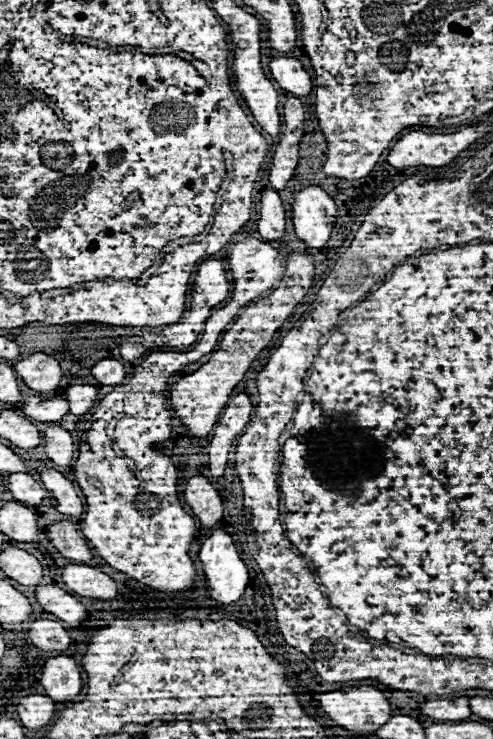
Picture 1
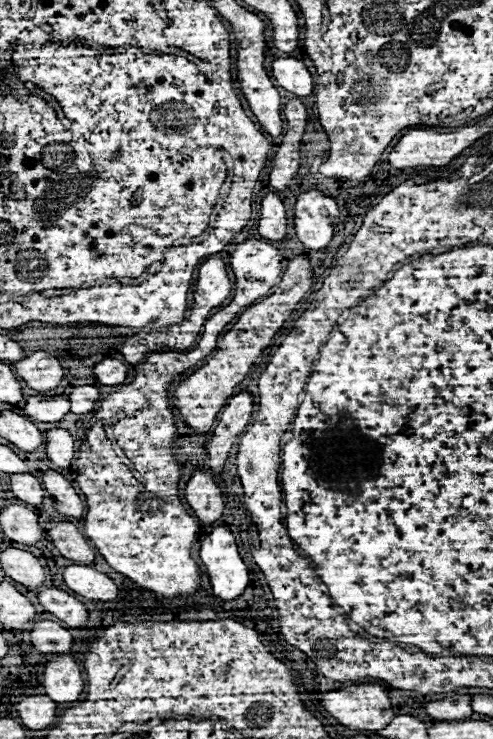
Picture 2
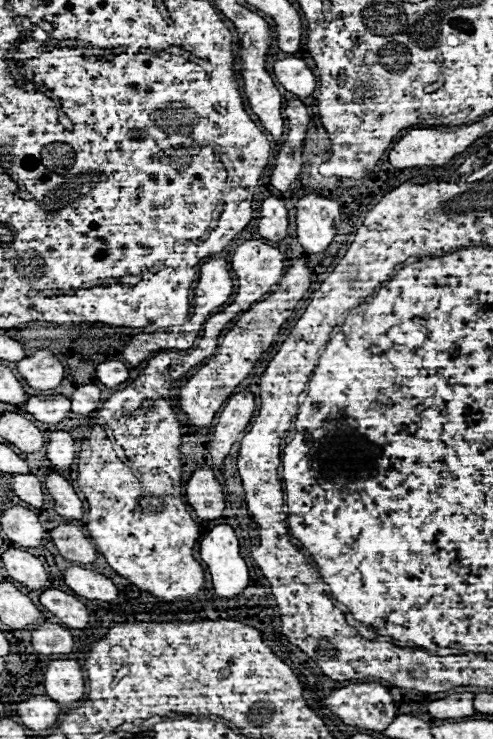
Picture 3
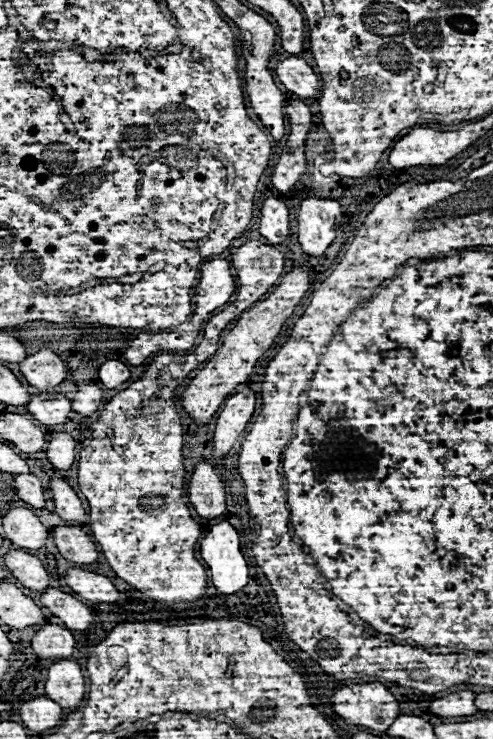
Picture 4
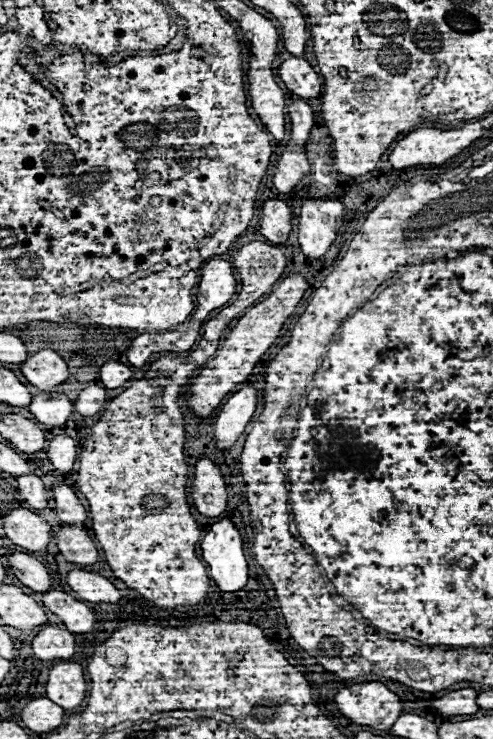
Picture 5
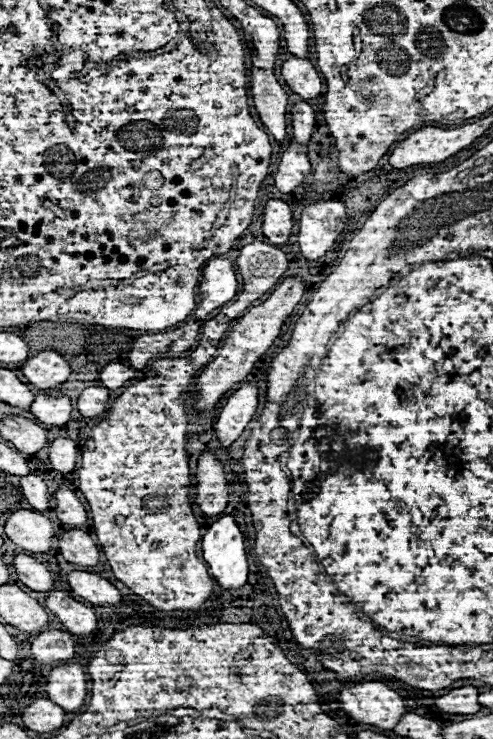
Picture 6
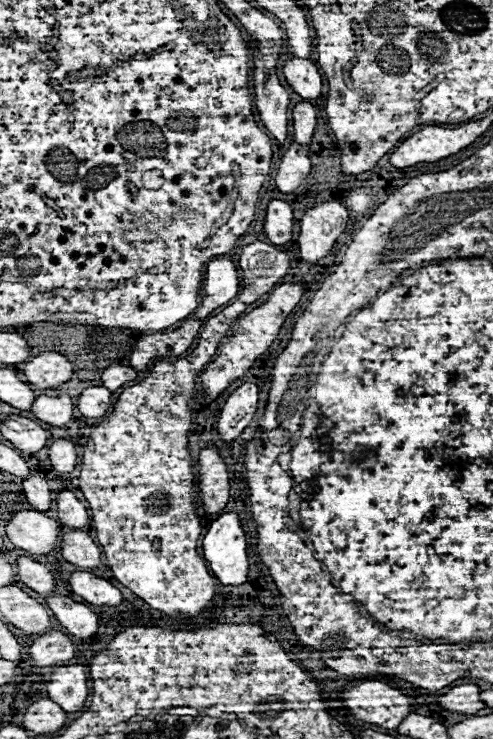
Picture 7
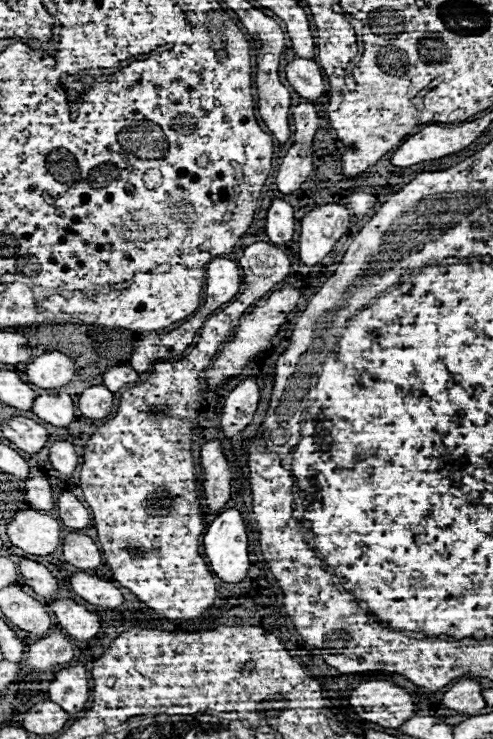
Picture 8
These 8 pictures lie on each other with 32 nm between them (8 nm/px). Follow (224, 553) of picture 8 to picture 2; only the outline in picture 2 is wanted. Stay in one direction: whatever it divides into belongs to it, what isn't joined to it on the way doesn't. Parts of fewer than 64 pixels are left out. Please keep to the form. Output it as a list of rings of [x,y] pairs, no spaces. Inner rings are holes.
[[[216,526],[202,540],[200,560],[204,564],[204,572],[210,578],[212,596],[222,602],[230,602],[242,596],[250,582],[248,568],[238,554],[232,532],[226,526]]]

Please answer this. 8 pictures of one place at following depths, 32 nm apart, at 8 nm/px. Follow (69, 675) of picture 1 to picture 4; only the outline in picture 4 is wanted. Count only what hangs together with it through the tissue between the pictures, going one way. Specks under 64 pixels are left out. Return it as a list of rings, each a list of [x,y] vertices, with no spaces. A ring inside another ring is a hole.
[[[56,660],[48,668],[46,696],[60,704],[62,708],[76,708],[84,698],[86,682],[80,664],[72,660]]]

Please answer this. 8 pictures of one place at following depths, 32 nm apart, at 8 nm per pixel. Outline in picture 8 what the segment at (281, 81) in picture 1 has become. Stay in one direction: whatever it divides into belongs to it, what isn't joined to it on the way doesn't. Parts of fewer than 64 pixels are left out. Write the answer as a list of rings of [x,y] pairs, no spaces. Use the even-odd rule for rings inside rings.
[[[294,58],[284,68],[290,86],[308,100],[316,100],[324,92],[324,78],[320,66],[308,58]]]

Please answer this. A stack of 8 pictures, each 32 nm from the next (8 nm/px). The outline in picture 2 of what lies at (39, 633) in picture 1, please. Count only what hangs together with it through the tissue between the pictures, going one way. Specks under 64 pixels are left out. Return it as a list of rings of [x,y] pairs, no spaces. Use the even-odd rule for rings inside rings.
[[[52,620],[34,622],[34,628],[30,630],[30,638],[32,638],[32,644],[36,646],[36,650],[44,652],[44,654],[48,654],[48,652],[66,654],[72,646],[70,632]]]

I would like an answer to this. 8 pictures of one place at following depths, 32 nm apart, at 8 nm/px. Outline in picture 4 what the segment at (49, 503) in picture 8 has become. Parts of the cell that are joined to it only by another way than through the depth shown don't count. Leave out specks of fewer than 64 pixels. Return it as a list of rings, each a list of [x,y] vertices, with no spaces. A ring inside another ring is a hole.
[[[18,474],[14,476],[14,488],[20,500],[28,502],[32,508],[44,508],[46,506],[46,490],[38,476],[34,474]]]

